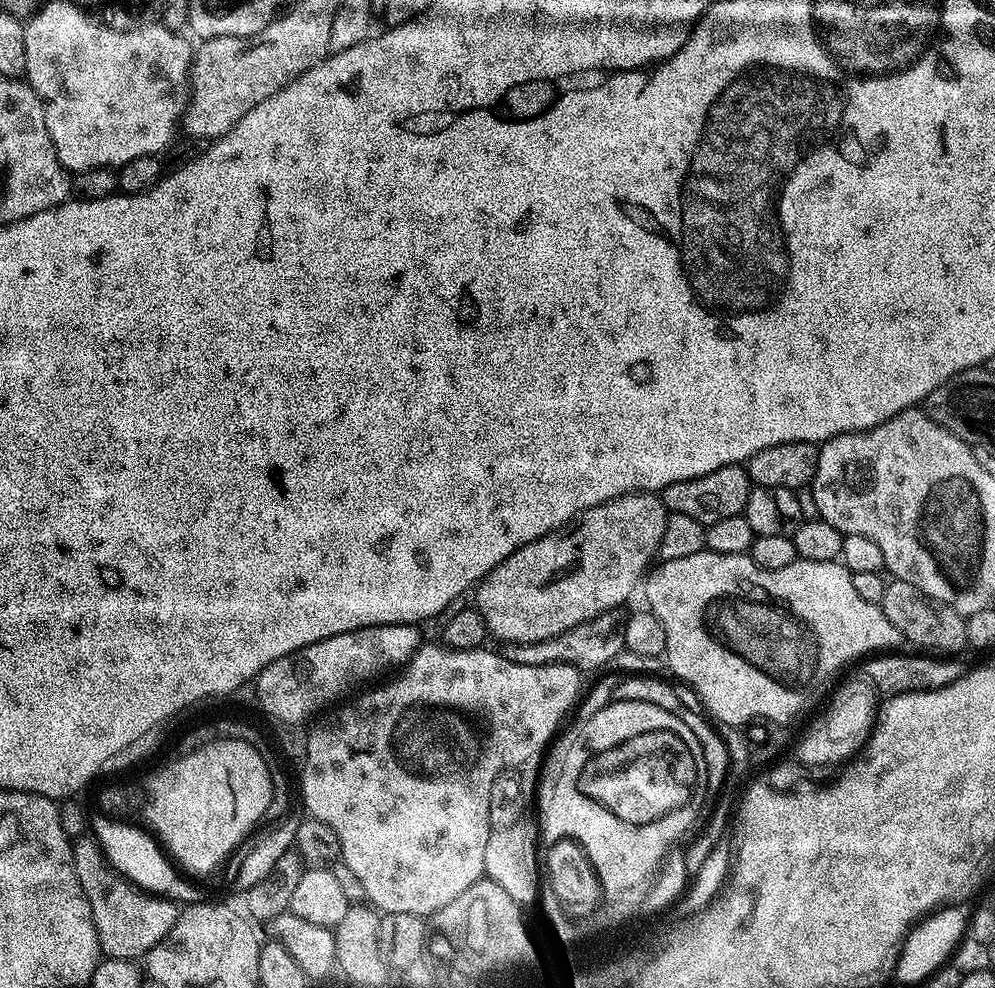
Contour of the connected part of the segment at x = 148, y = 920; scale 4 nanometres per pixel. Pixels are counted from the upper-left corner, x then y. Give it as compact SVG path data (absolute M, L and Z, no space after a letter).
M91 835L75 837L72 840L72 857L74 858L74 870L78 874L78 882L82 882L82 890L86 894L86 902L90 902L90 914L98 934L101 953L109 960L130 960L133 962L147 957L151 948L170 934L178 915L178 908L173 901L161 896L152 895L143 889L136 887L132 881L119 874L104 856L103 850Z

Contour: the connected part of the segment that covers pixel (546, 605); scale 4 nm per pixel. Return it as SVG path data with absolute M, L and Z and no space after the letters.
M629 492L627 496L582 510L558 530L514 550L510 558L494 566L494 570L487 572L474 588L474 604L480 609L489 633L497 636L497 641L510 644L540 642L554 638L598 614L624 606L635 592L637 595L650 565L657 559L668 513L659 495Z

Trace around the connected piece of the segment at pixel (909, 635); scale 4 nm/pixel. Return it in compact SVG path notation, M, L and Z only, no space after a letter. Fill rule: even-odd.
M889 579L884 585L884 597L880 608L894 622L894 630L898 630L905 641L917 644L917 649L931 650L936 654L958 654L968 648L966 638L965 617L949 606L930 598L918 586L910 586L905 580ZM933 648L933 649L930 649Z

